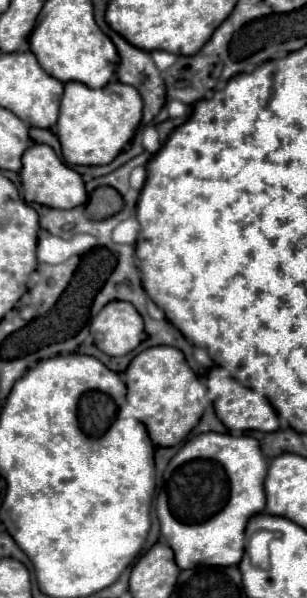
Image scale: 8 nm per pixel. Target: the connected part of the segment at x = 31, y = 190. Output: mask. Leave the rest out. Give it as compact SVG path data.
M33 144L25 154L23 154L23 168L19 172L21 184L23 184L23 198L25 202L37 202L49 208L75 208L87 202L87 192L83 178L69 166L65 166L53 148L47 144Z

